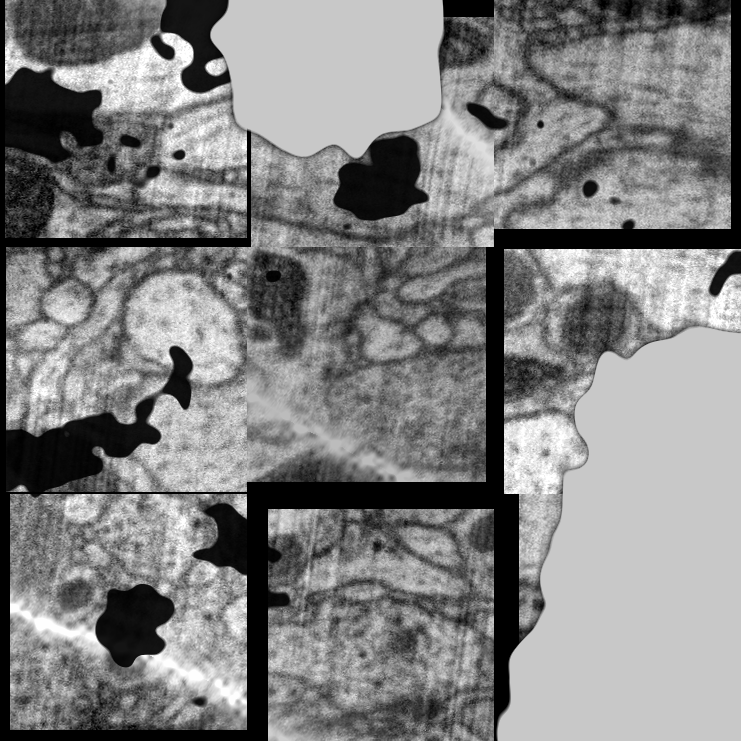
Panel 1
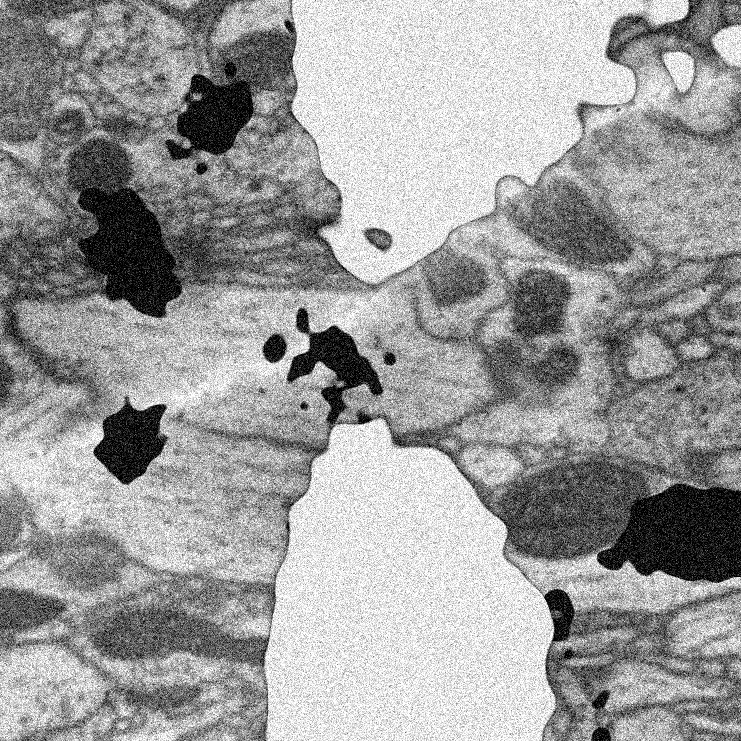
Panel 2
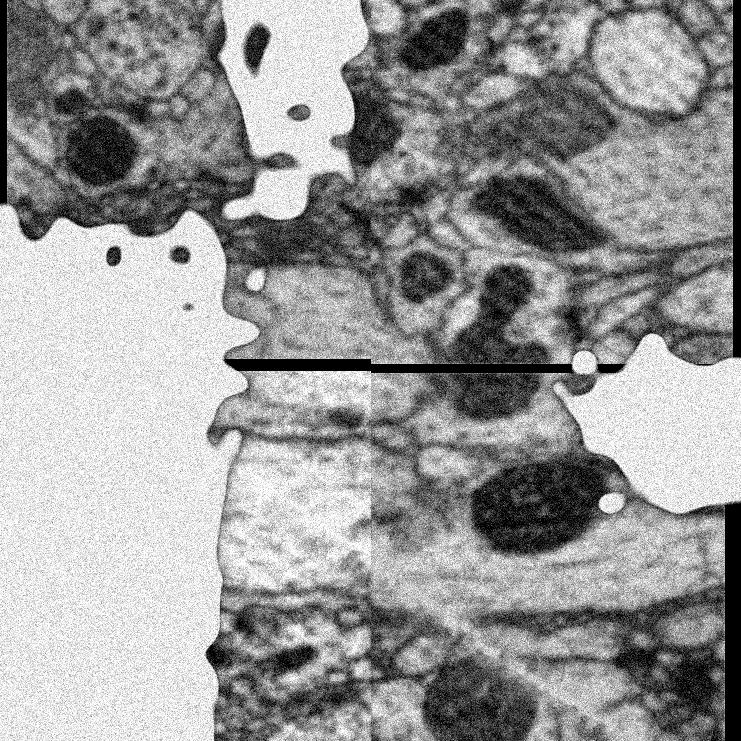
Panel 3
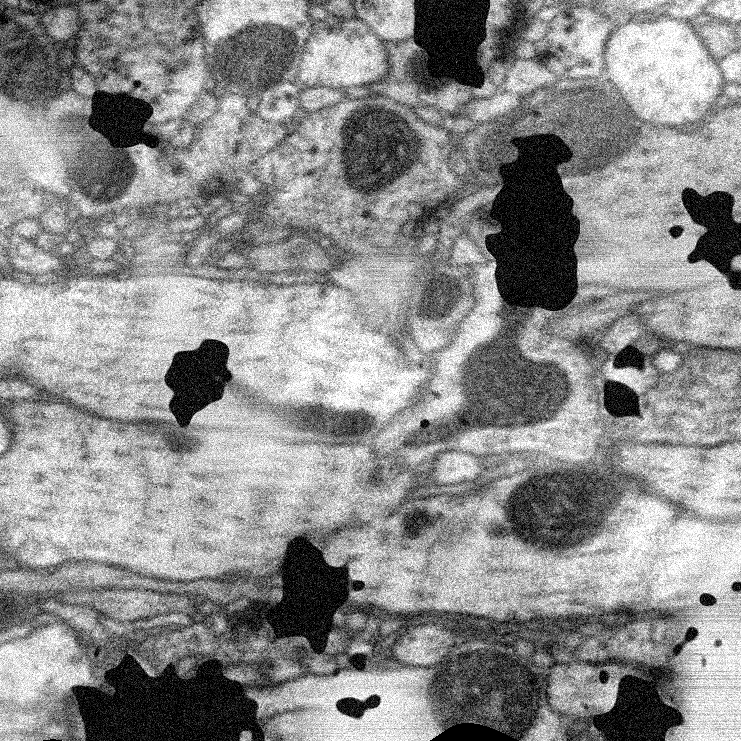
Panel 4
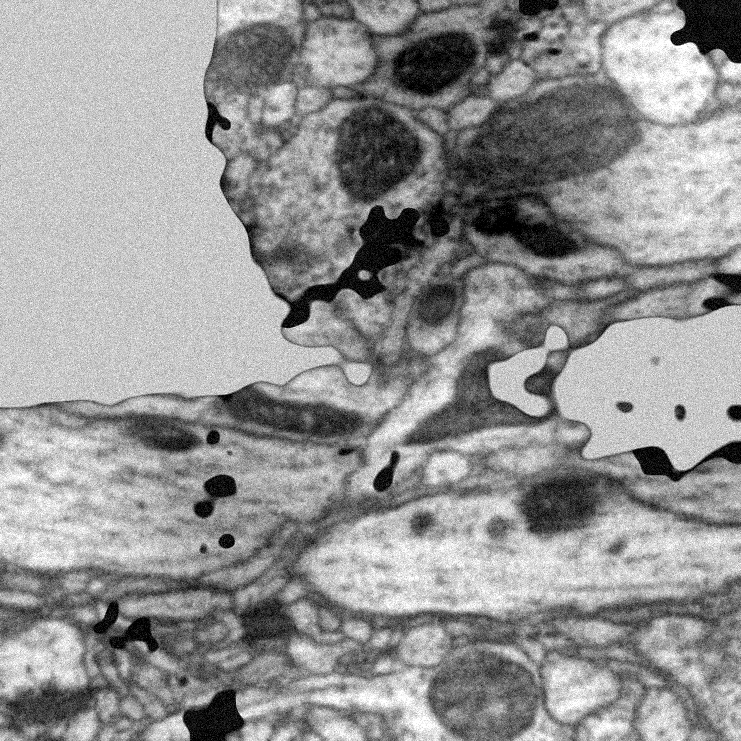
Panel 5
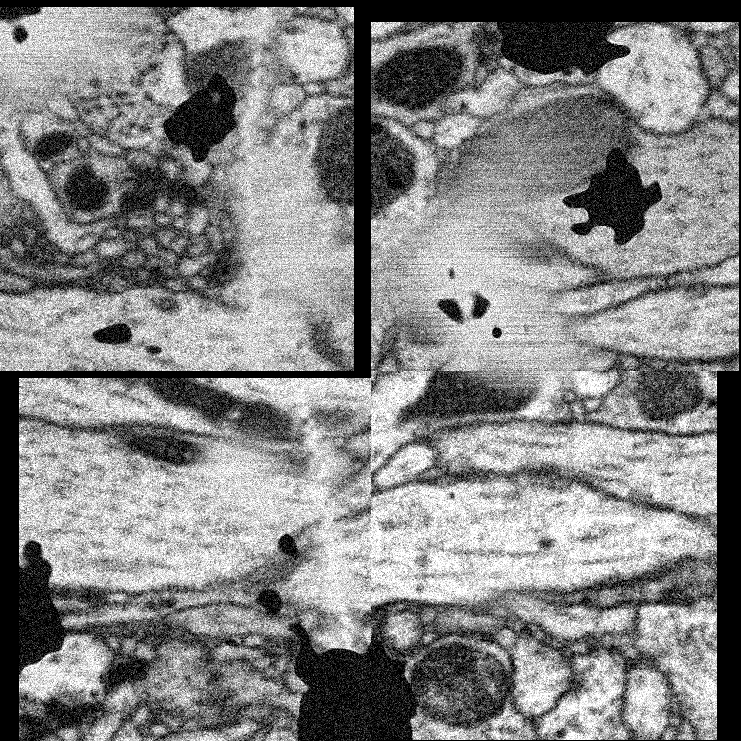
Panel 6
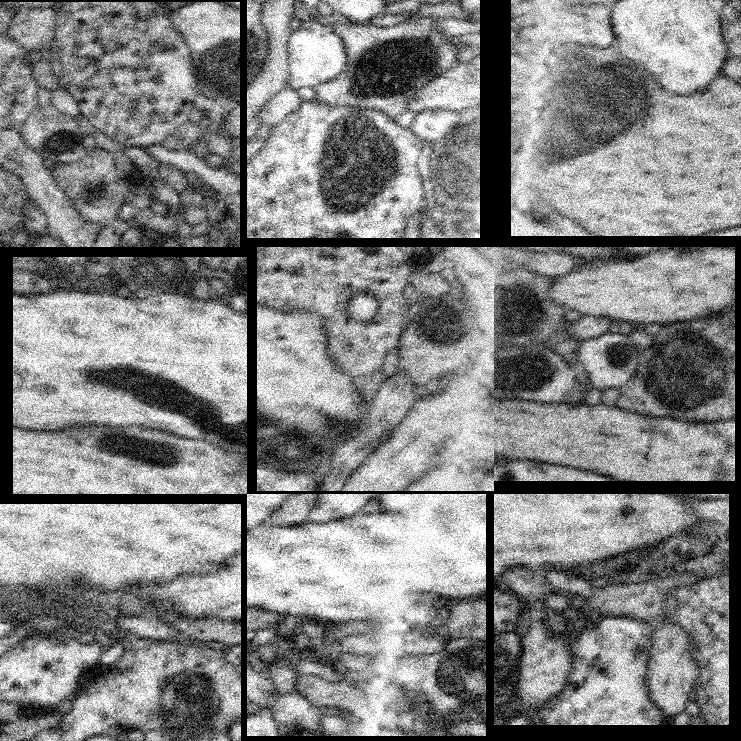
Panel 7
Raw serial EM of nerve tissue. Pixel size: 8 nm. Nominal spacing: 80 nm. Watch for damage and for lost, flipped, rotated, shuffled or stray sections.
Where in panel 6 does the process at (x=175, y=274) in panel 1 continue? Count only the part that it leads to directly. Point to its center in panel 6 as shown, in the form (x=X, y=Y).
(x=647, y=66)

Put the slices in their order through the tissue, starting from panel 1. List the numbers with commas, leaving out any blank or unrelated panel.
1, 2, 3, 4, 5, 6, 7

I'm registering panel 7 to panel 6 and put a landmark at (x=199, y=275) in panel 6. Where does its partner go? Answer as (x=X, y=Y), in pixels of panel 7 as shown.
(x=225, y=281)

